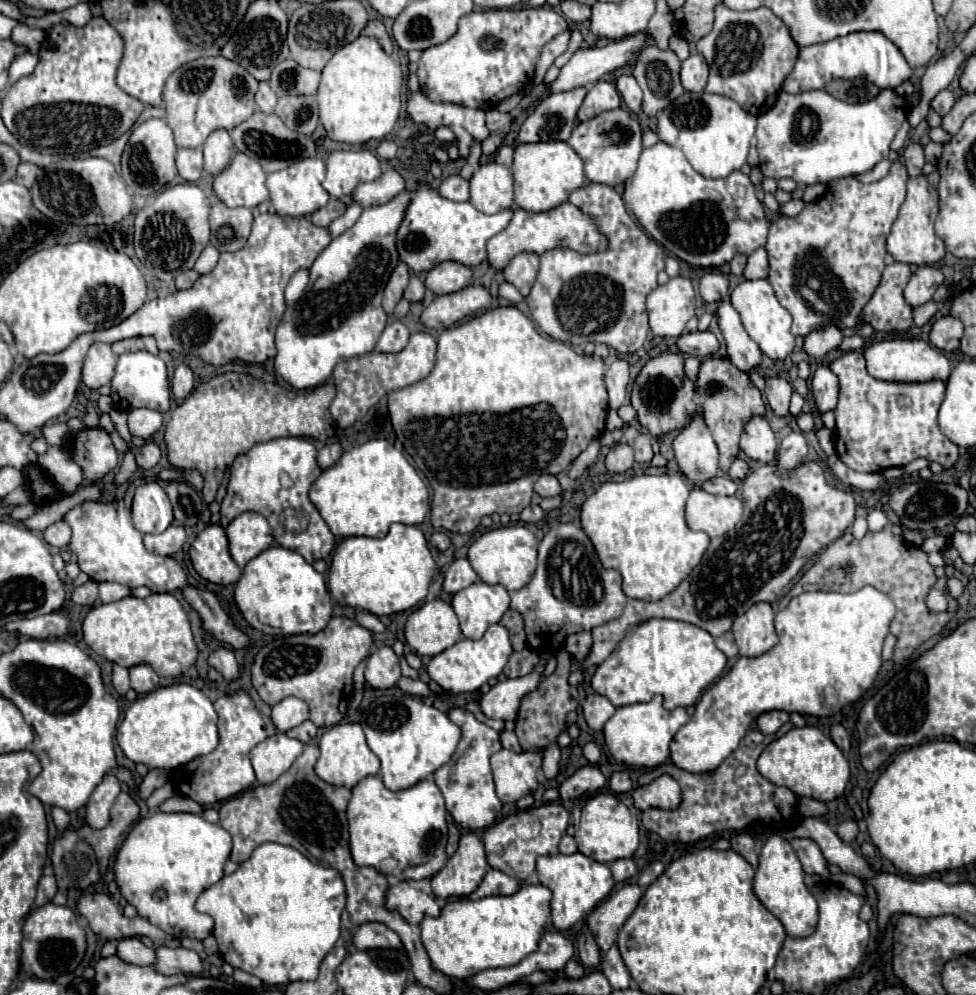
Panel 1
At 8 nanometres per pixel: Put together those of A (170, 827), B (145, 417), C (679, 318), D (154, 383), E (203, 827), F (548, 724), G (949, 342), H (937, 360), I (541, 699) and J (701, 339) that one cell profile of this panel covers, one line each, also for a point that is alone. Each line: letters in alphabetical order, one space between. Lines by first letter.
A E
B
C
D
F I
G
H
J

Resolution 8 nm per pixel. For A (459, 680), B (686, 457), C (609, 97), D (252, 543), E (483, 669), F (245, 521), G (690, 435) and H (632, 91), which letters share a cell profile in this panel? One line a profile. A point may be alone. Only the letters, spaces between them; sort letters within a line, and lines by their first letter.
A E
B G
C
D F
H

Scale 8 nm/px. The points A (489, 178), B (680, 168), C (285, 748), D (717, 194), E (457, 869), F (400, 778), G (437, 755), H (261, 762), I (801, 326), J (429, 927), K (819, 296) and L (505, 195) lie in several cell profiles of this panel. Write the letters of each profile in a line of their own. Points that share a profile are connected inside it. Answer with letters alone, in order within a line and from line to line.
A L
B D
C H
E
F G
I K
J

